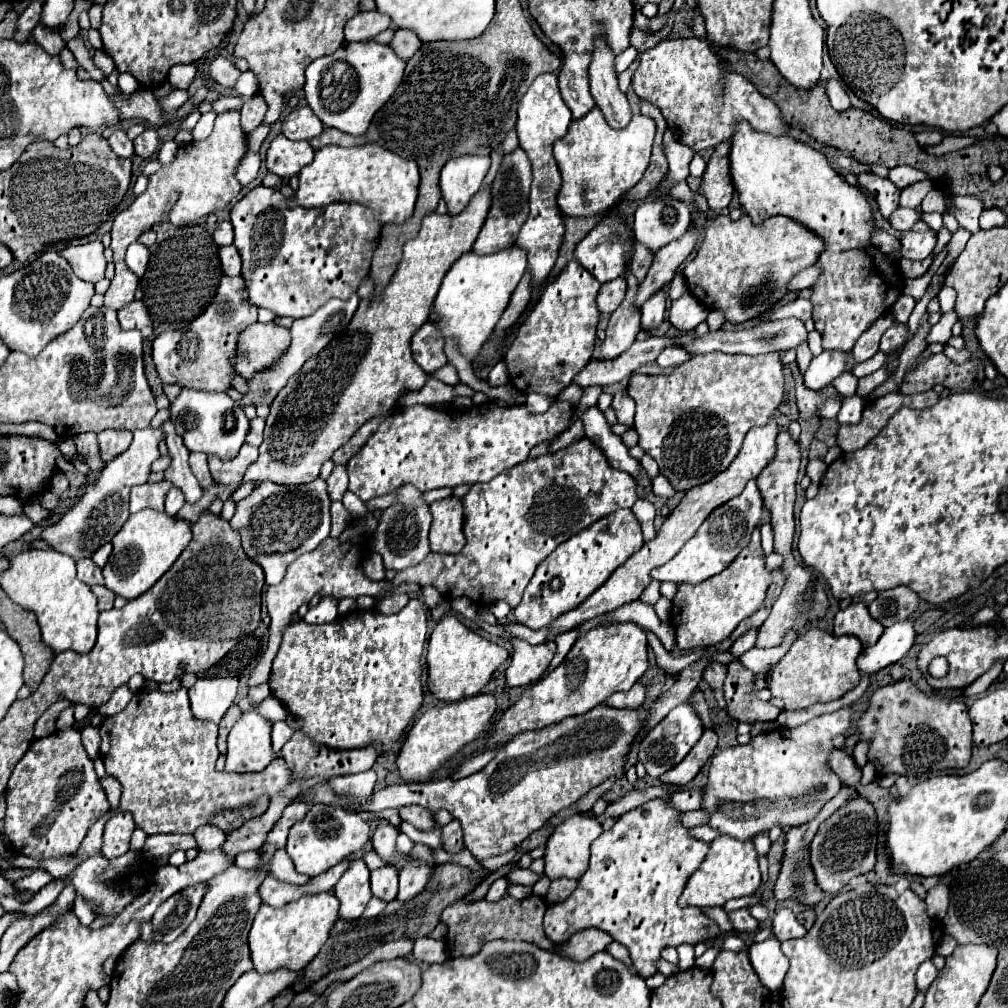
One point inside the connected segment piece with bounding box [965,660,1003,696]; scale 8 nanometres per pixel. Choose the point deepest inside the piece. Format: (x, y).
(983, 682)

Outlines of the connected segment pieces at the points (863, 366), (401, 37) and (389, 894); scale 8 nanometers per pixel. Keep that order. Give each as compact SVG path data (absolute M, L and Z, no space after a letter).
M877 352L873 358L869 358L869 360L861 362L861 364L855 364L855 366L853 366L853 374L855 374L857 378L861 378L861 376L867 376L867 374L879 370L883 364L885 364L883 352Z
M395 28L395 36L389 42L393 52L405 62L421 48L421 44L423 42L419 40L419 36L415 36L415 32L411 32L407 28Z
M379 868L371 872L371 890L373 896L391 902L397 898L397 870L395 868Z

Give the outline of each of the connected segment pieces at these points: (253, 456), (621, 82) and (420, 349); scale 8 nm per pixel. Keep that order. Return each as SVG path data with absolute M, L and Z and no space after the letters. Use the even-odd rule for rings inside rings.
M243 444L239 454L233 460L221 460L217 456L209 456L209 470L215 482L219 484L235 484L239 486L243 482L243 474L251 462L257 460L257 448L251 448L249 444Z
M638 51L637 58L635 58L635 60L629 66L629 68L627 68L627 70L625 70L623 73L617 76L619 88L623 93L626 93L631 85L633 72L639 65L639 60L641 58L642 53L643 52Z
M425 322L411 338L411 352L413 360L427 372L433 374L435 370L447 364L447 356L443 352L443 336L433 322Z

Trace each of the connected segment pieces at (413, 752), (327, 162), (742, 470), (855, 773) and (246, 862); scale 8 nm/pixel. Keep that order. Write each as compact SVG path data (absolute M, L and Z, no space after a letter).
M479 694L465 698L461 702L445 704L441 708L433 706L425 710L407 732L407 738L399 750L397 756L397 768L401 772L401 778L407 782L423 782L429 780L431 774L441 768L447 760L453 758L453 754L463 748L465 744L473 742L481 736L483 728L489 724L491 716L495 712L495 698L489 694Z
M377 144L357 148L325 146L315 152L311 164L299 172L299 190L295 200L301 208L321 208L333 202L357 202L373 210L381 224L405 222L415 208L419 190L419 166L415 160L401 158Z
M769 420L769 424L765 424L761 428L751 428L751 432L747 432L747 436L743 440L743 448L741 448L739 456L731 462L731 466L725 472L721 472L719 476L715 476L711 482L691 488L683 496L683 500L677 504L677 508L667 516L667 520L663 522L663 526L655 534L655 538L645 542L643 548L639 552L635 552L635 556L631 556L623 564L623 568L619 568L619 572L613 572L609 576L607 584L603 584L599 590L595 590L591 594L591 600L583 600L583 604L579 608L573 608L571 612L565 612L563 616L555 618L549 624L549 636L547 636L545 642L553 640L555 636L559 636L559 634L563 634L567 630L573 630L573 628L581 626L587 620L593 620L597 616L609 614L609 612L617 610L619 606L637 600L643 594L643 590L649 586L649 582L651 582L651 574L649 572L653 568L663 566L665 562L669 562L683 548L683 544L697 532L697 528L713 512L713 508L717 508L719 504L725 504L727 500L735 498L745 488L745 484L751 478L757 478L759 472L773 460L773 456L775 456L775 438L777 438L777 424L773 420Z
M835 750L831 752L831 770L841 778L841 782L845 782L845 786L857 786L861 780L861 770L857 768L855 760L843 752L843 750Z
M243 852L235 858L235 864L239 868L255 868L259 864L259 856L257 856L257 852Z

